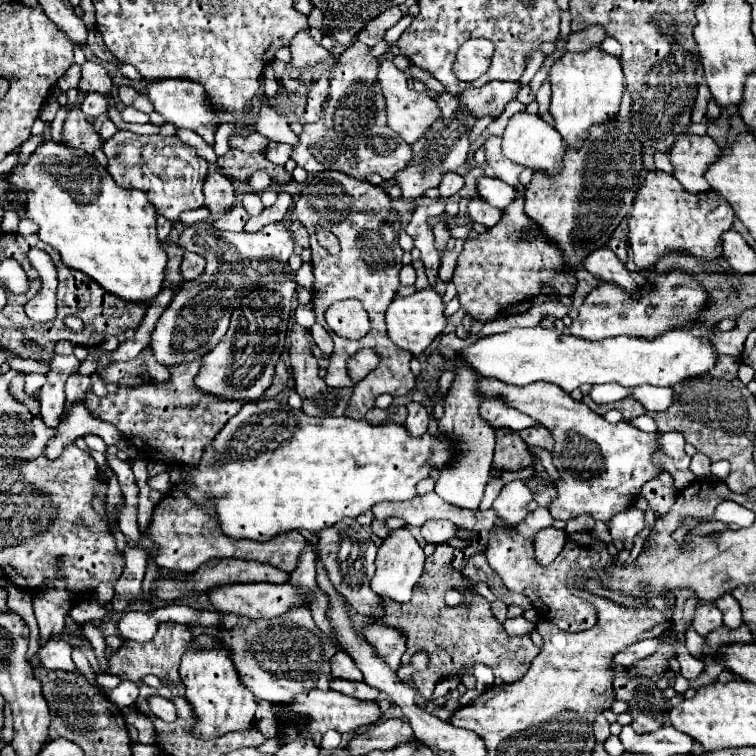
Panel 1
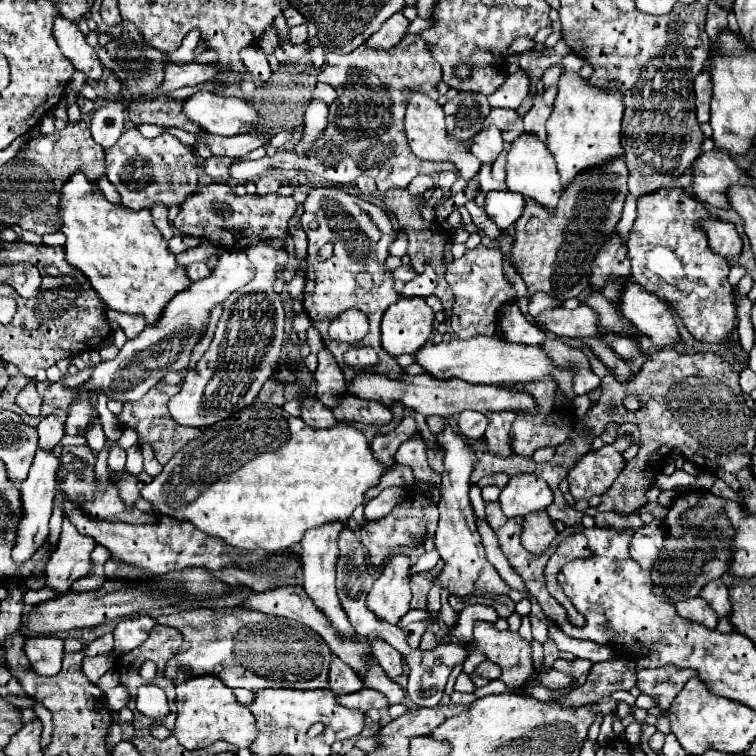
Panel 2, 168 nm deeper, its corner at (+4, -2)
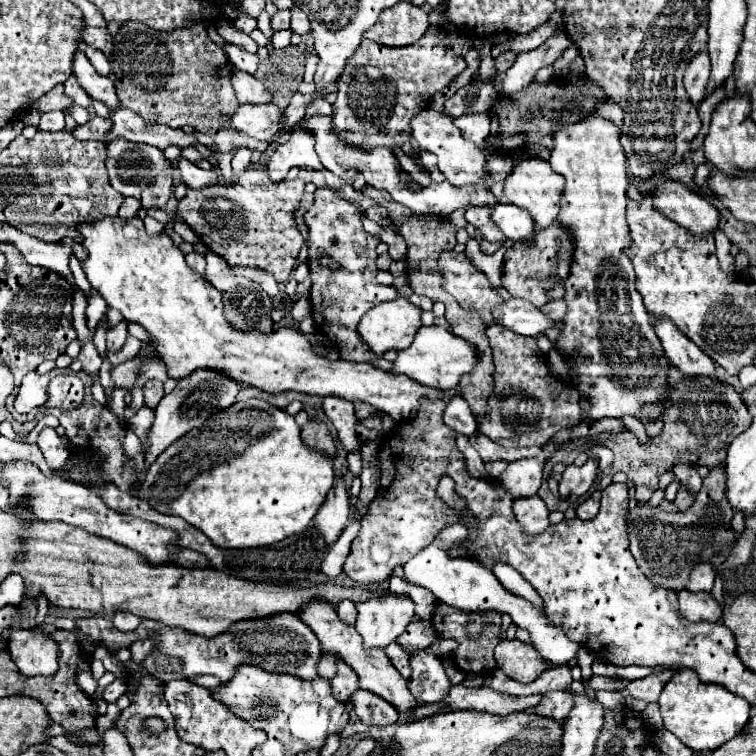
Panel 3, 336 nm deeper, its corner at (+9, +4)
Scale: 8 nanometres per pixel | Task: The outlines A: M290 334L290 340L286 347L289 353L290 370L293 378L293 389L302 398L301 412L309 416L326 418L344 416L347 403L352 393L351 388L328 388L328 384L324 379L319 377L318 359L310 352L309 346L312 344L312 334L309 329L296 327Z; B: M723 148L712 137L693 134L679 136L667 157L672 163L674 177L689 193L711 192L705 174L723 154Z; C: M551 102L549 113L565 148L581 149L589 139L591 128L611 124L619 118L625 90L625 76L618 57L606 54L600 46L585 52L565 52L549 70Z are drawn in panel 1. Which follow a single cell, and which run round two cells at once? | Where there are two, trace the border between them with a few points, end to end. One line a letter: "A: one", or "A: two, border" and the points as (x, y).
A: one
B: one
C: one

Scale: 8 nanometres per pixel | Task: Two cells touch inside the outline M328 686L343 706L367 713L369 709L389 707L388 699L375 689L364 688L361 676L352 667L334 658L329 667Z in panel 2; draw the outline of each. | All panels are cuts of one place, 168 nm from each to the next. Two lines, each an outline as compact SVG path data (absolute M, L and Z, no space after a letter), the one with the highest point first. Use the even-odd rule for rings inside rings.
M334 658L330 664L328 686L335 694L352 694L364 688L361 676L340 658Z
M363 688L352 694L335 694L338 703L343 706L358 709L362 713L367 713L369 709L382 709L389 707L388 699L383 693L375 689Z

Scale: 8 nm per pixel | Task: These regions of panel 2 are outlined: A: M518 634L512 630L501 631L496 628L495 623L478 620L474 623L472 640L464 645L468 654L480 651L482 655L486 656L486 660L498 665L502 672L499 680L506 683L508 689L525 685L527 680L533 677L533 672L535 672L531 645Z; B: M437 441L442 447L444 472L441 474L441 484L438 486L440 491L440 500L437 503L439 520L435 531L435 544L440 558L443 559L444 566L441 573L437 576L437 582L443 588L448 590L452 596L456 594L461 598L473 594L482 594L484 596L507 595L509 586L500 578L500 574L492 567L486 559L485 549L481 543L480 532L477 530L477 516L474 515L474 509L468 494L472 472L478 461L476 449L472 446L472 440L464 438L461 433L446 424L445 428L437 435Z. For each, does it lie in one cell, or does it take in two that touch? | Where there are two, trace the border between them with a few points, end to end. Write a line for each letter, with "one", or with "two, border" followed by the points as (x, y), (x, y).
A: one
B: one

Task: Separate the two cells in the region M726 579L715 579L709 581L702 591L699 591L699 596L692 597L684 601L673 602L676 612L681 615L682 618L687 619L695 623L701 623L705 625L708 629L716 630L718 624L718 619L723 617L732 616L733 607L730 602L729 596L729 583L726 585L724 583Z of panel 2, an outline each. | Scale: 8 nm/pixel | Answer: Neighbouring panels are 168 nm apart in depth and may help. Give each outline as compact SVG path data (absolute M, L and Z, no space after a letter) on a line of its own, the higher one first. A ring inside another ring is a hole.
M715 579L709 581L702 591L699 591L699 597L705 599L708 606L716 612L718 619L732 616L733 607L729 596L729 583L724 583L726 579Z
M695 596L684 601L673 602L673 604L676 612L682 618L695 623L701 623L701 625L708 627L708 629L716 630L718 617L716 612L705 602L705 599Z

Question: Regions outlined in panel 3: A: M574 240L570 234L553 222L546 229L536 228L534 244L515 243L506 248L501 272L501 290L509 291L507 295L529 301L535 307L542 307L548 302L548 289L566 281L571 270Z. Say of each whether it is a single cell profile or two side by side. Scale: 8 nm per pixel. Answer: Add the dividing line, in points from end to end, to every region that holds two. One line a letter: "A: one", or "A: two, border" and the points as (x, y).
A: one

